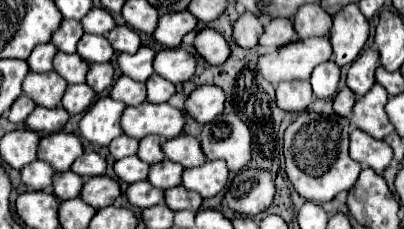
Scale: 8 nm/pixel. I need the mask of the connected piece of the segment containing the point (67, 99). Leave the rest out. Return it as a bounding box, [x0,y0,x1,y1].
[62,84,94,114]

